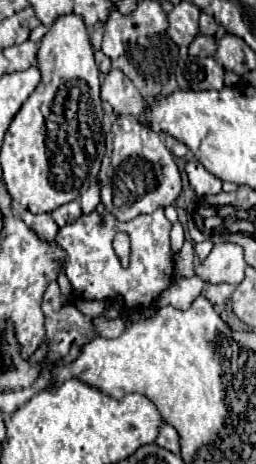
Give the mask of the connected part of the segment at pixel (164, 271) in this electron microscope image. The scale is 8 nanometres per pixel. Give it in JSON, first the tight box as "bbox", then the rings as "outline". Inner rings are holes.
{"bbox":[57,208,173,308],"outline":[[[157,208],[151,214],[143,214],[133,218],[131,222],[119,222],[115,216],[105,214],[99,216],[97,212],[83,214],[79,220],[63,226],[57,232],[57,244],[67,252],[67,262],[65,262],[65,274],[73,286],[73,290],[83,298],[83,300],[115,300],[115,298],[125,298],[127,308],[143,308],[151,306],[157,296],[169,288],[173,282],[173,252],[169,246],[169,232],[171,232],[171,222],[165,218],[163,208]],[[115,232],[127,232],[131,236],[131,264],[129,268],[121,268],[117,254],[113,252],[113,238]]]}

